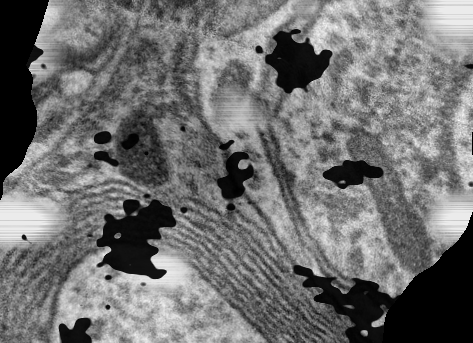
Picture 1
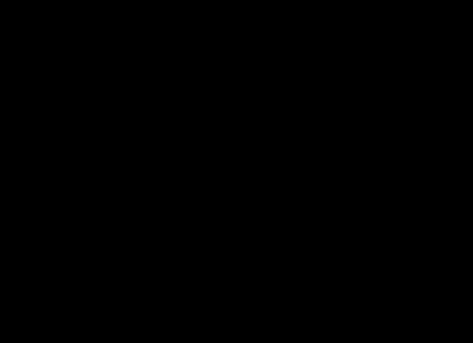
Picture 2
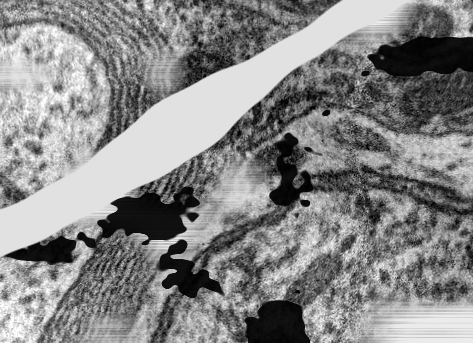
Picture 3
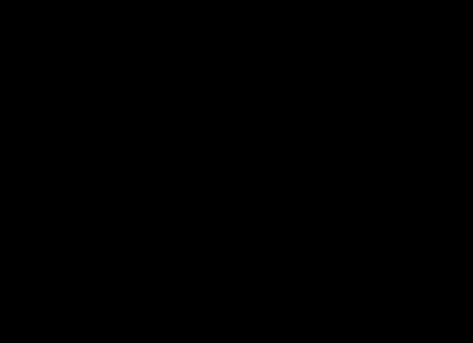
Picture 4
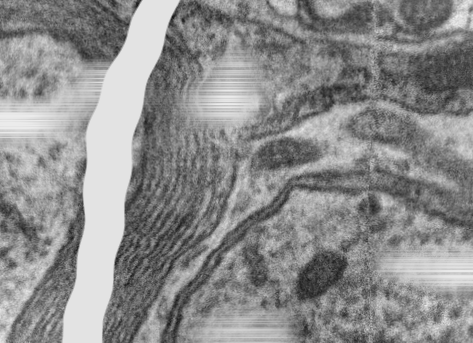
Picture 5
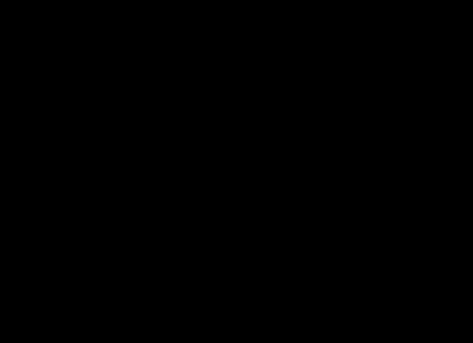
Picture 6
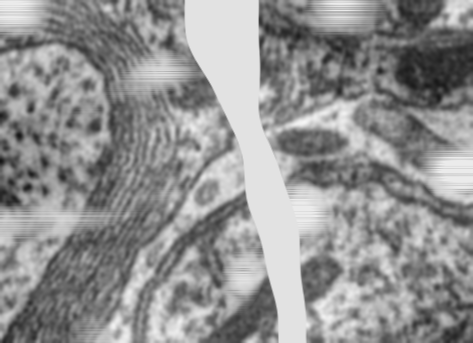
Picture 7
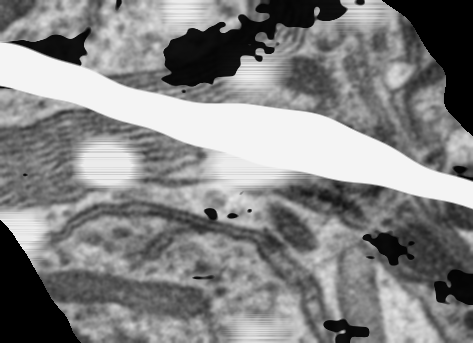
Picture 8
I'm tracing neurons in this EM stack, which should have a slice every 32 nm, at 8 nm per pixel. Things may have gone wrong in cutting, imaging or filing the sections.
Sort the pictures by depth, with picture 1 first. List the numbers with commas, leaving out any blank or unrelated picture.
1, 8, 7, 5, 3

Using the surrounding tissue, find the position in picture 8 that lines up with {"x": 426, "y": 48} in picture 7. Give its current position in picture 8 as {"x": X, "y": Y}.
{"x": 437, "y": 240}

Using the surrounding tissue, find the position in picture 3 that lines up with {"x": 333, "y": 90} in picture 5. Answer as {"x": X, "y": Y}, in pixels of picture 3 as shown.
{"x": 317, "y": 94}

